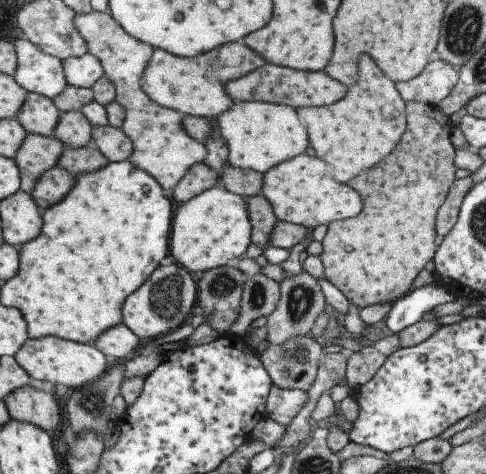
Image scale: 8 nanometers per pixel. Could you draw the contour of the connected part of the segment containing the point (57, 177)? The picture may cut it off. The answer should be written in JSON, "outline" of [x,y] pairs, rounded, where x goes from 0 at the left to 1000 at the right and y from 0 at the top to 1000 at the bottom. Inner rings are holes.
{"outline":[[[109,350],[72,384],[62,416],[86,447],[105,430],[117,430],[117,424],[148,397],[152,382],[144,365],[121,350]]]}

